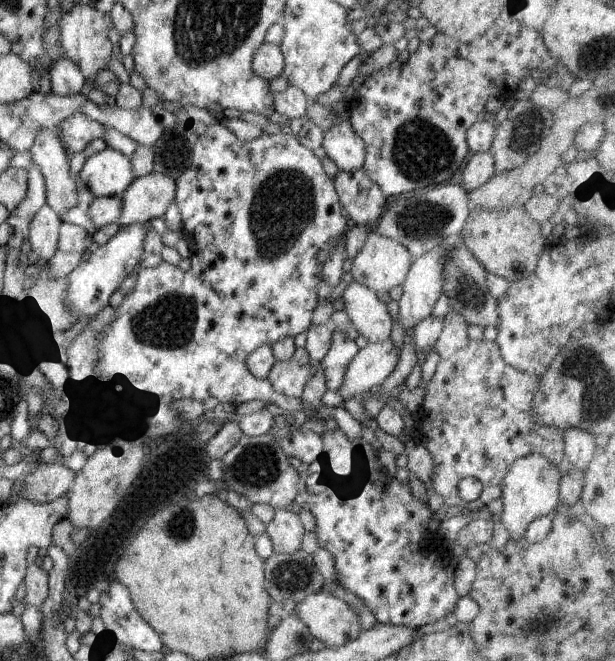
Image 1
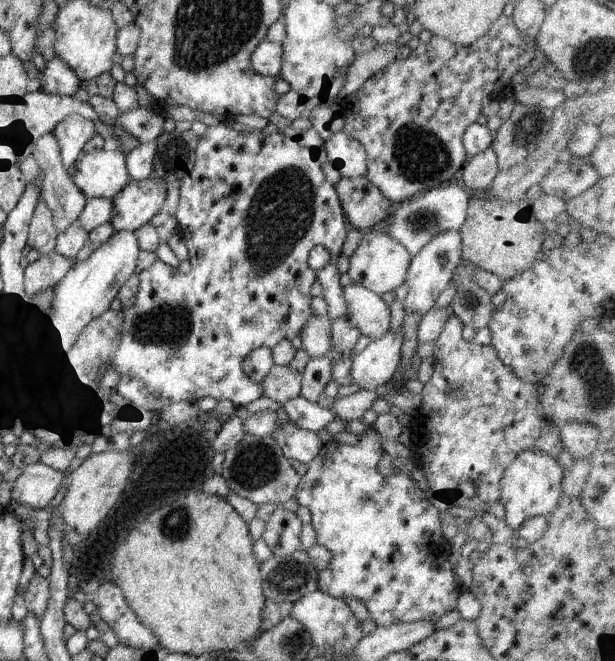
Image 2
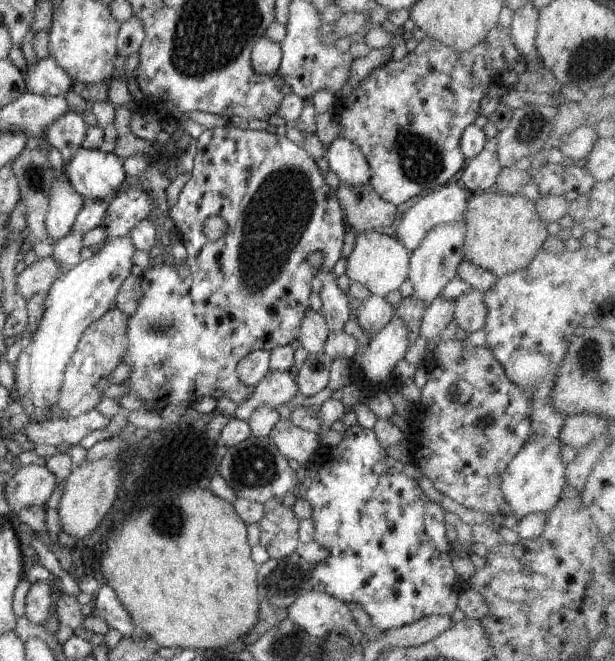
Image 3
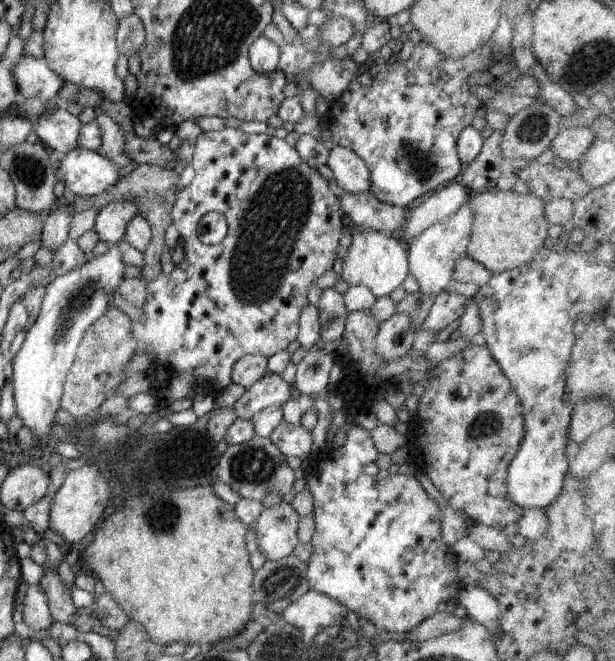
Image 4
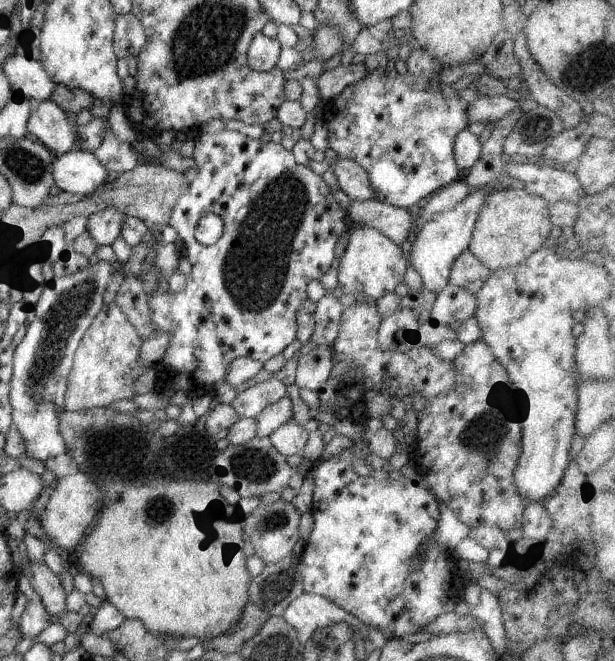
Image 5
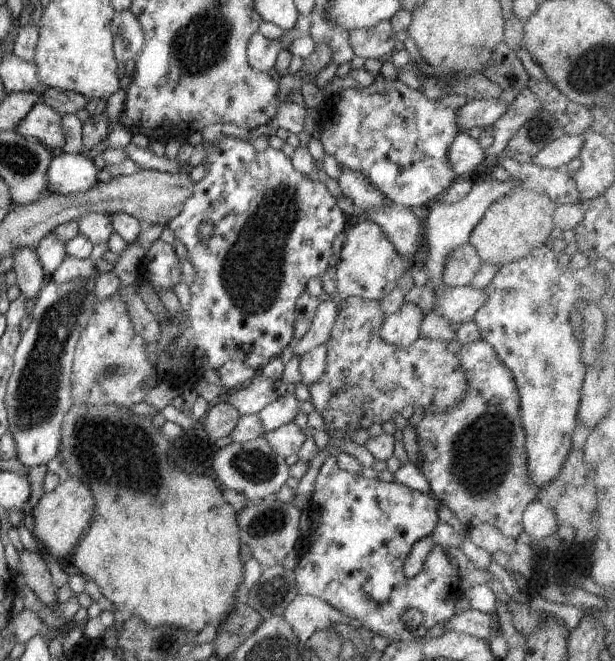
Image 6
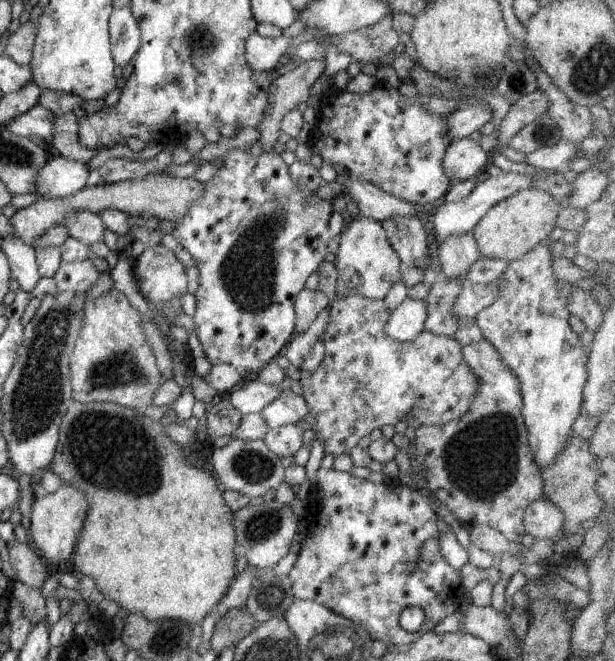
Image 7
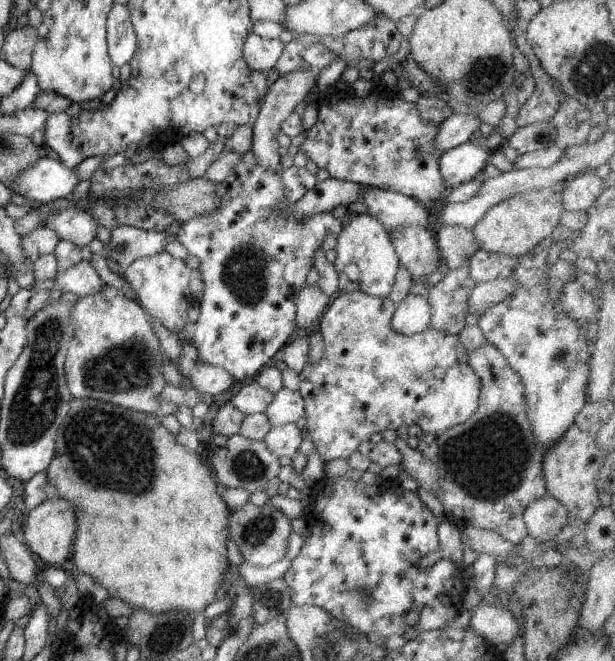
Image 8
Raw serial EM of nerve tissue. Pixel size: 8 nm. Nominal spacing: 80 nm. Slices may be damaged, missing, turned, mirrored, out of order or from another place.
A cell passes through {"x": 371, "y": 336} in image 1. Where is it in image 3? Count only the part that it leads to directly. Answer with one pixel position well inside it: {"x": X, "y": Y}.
{"x": 375, "y": 313}

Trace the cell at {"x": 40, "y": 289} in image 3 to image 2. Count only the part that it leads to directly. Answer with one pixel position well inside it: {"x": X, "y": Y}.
{"x": 43, "y": 274}

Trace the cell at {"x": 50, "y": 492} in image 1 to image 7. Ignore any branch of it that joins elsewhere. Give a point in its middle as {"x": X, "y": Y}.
{"x": 0, "y": 491}

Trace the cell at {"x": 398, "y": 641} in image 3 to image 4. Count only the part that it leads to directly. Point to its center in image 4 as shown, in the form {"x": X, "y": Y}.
{"x": 441, "y": 623}

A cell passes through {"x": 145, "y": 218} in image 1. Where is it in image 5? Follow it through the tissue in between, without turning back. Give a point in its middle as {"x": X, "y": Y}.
{"x": 105, "y": 227}

